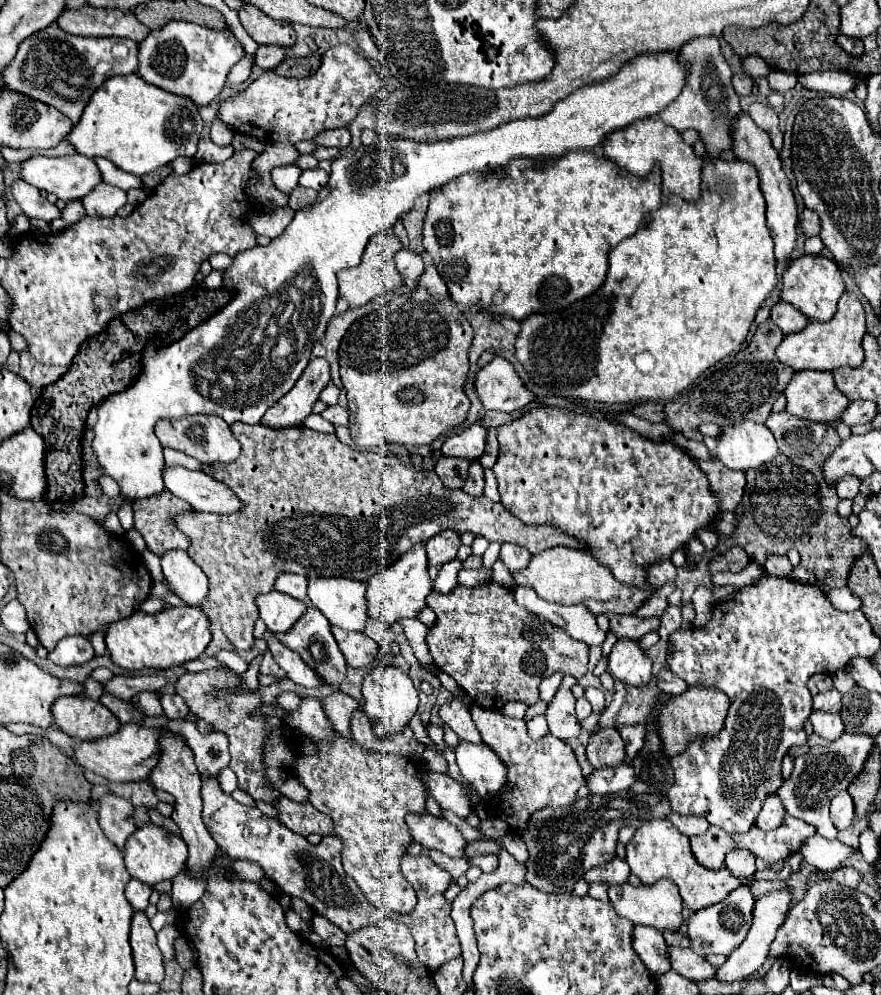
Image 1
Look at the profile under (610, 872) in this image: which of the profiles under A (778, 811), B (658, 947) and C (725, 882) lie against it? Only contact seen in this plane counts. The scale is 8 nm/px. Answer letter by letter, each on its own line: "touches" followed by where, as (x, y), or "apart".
A: apart
B: apart
C: touches (628, 866)

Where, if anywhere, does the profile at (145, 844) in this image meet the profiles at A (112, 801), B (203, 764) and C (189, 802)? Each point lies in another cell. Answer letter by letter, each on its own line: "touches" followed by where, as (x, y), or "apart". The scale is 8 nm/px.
A: touches (127, 838)
B: apart
C: touches (187, 851)

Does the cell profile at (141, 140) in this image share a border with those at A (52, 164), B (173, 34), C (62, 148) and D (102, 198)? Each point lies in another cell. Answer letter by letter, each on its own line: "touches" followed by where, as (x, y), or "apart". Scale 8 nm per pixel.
A: touches (86, 156)
B: touches (167, 91)
C: touches (71, 145)
D: apart

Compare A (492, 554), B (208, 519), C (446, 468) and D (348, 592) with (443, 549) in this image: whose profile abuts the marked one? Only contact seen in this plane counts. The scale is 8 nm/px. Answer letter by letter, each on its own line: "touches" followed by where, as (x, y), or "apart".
A: apart
B: touches (444, 530)
C: apart
D: apart

